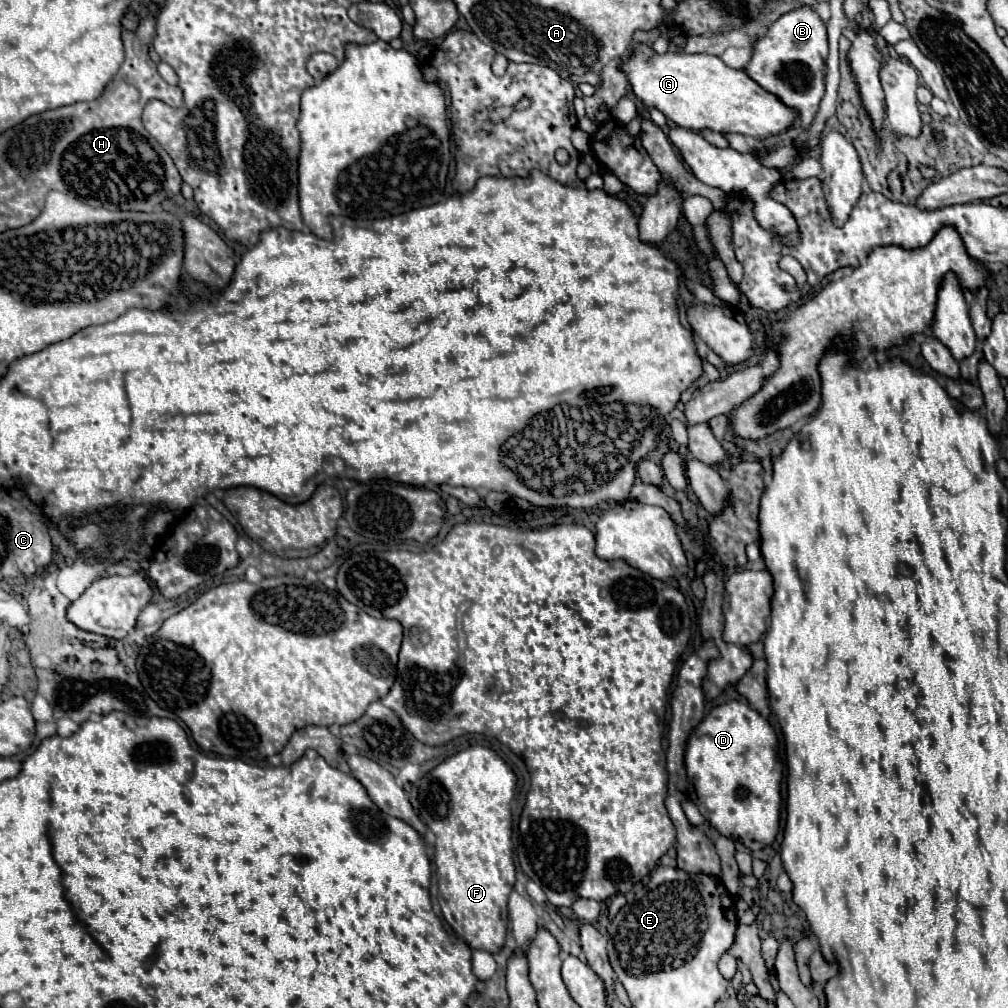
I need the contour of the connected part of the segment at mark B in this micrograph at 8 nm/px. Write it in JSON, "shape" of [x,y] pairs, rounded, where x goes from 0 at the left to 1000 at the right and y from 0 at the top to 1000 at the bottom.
{"shape":[[[797,5],[793,9],[787,9],[779,15],[775,15],[769,23],[763,25],[763,31],[759,37],[755,37],[749,43],[747,57],[739,70],[745,78],[749,78],[759,90],[771,94],[779,104],[793,110],[793,124],[785,126],[777,134],[763,136],[757,140],[757,148],[751,148],[751,154],[757,154],[763,150],[765,144],[777,140],[777,138],[789,138],[797,126],[803,126],[811,108],[813,100],[818,92],[818,59],[820,59],[820,25],[813,17],[813,13]]]}

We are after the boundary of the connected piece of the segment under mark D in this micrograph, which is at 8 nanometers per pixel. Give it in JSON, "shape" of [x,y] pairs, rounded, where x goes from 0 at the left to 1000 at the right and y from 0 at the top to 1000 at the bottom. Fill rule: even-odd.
{"shape":[[[723,695],[709,701],[697,717],[693,717],[691,725],[686,727],[680,745],[680,763],[682,771],[689,781],[689,799],[697,807],[697,811],[721,832],[737,838],[745,844],[745,840],[761,840],[769,834],[773,824],[773,801],[775,801],[775,771],[777,761],[769,747],[771,731],[761,713],[735,695]]]}

